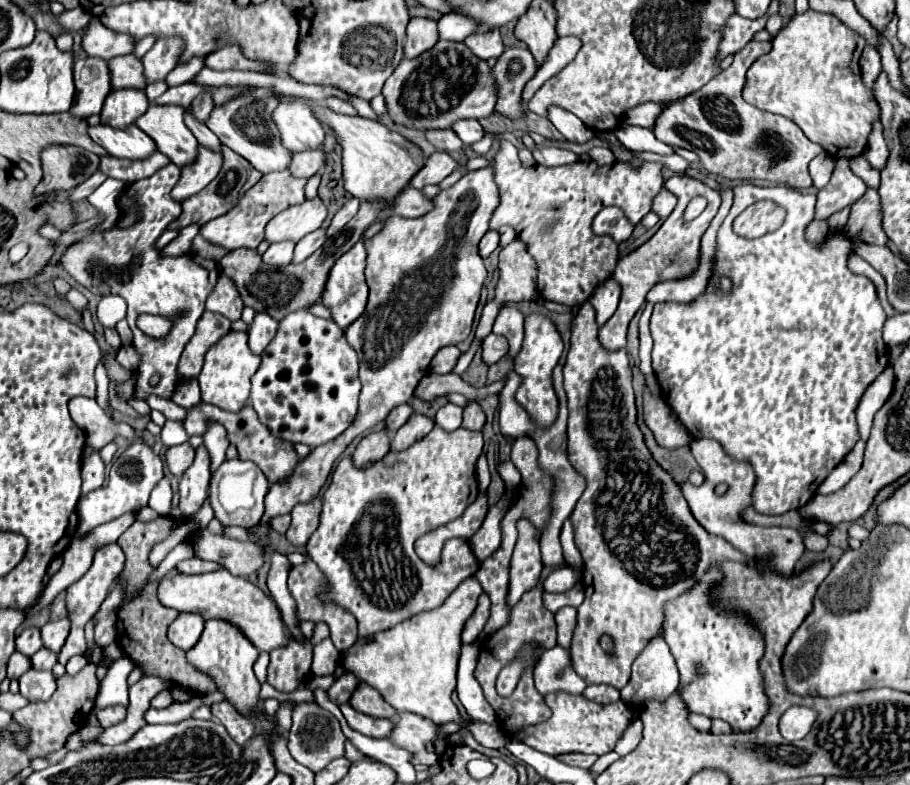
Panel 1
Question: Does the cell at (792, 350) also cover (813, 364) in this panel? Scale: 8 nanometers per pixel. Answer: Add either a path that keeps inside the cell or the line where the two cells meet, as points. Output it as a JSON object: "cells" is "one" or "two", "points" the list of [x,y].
{"cells":"one","points":[[806,364]]}

